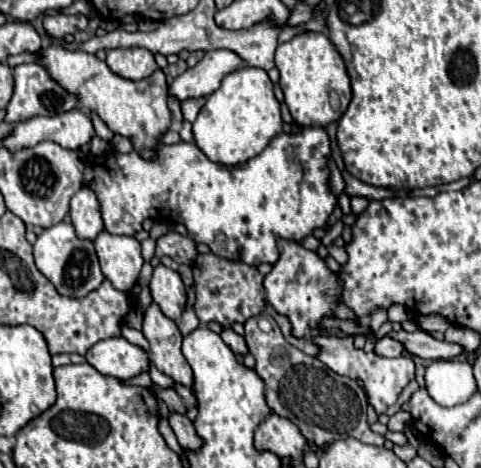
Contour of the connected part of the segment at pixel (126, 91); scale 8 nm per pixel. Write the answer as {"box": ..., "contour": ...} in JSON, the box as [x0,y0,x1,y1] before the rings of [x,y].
{"box":[41,45,171,155],"contour":[[[47,45],[41,49],[43,63],[49,75],[61,83],[67,91],[73,91],[79,97],[81,107],[95,111],[113,133],[129,137],[141,155],[153,155],[155,145],[159,143],[161,133],[169,127],[171,113],[167,107],[167,81],[161,69],[151,77],[141,81],[129,81],[115,75],[105,61],[97,59],[85,51],[65,51],[57,45]]]}

